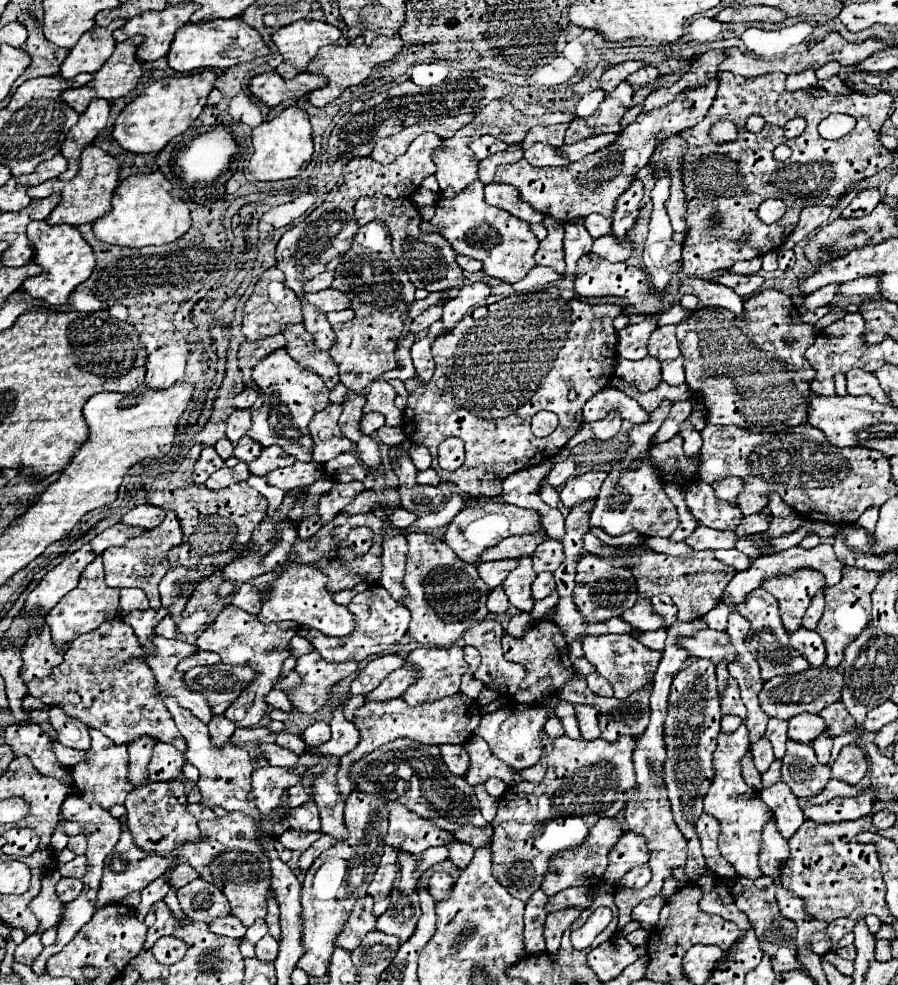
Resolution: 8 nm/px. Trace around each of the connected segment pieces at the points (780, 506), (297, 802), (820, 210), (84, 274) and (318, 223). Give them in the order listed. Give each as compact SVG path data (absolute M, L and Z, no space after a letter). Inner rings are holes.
M775 494L769 496L769 510L773 516L789 516L789 512L791 512L791 508Z
M295 784L289 788L289 802L291 802L291 808L295 806L301 806L303 802L309 800L309 790L303 786L303 784Z
M819 204L819 206L807 206L801 210L801 220L799 224L795 226L793 234L789 236L795 244L801 242L807 234L811 234L815 228L819 228L823 222L829 220L833 212L833 206L825 206L825 204Z
M45 220L31 222L27 226L27 238L29 238L29 242L35 250L33 262L39 264L43 268L43 272L35 278L27 278L23 282L23 290L29 296L33 296L37 300L43 300L51 306L67 304L69 294L75 290L75 286L85 282L95 268L95 256L93 256L91 246L81 238L77 228L73 228L69 224L49 226Z
M423 134L415 138L405 154L401 154L391 164L379 164L369 156L359 158L361 166L349 174L345 174L345 180L337 184L325 198L325 202L315 208L303 222L295 224L291 230L287 230L279 244L277 244L277 266L285 274L285 284L297 294L303 296L303 280L311 280L313 276L321 274L325 270L325 264L329 264L333 258L345 254L351 246L351 238L357 232L357 220L353 206L359 196L371 196L375 192L385 192L385 196L391 198L407 198L413 194L415 188L421 186L423 178L435 174L435 162L431 152L435 146L439 146L441 138L435 134Z

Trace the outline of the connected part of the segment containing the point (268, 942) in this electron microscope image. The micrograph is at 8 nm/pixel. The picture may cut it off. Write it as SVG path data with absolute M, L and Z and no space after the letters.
M265 934L257 944L255 944L255 948L257 948L257 958L259 960L265 960L265 962L273 962L275 958L277 958L277 950L279 950L279 942L273 938L273 936L269 936L269 934Z

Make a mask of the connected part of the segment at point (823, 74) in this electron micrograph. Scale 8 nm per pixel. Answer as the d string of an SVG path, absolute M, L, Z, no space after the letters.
M829 62L825 66L816 70L816 76L820 80L827 80L838 74L841 65L838 62Z

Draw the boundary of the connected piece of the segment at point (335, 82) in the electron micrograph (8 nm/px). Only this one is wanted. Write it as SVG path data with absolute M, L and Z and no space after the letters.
M377 36L369 46L363 44L363 42L351 42L347 46L323 46L311 62L307 66L307 72L313 72L313 74L323 74L329 82L325 88L319 88L319 90L313 90L309 94L309 102L313 106L327 106L331 100L335 100L337 96L343 94L345 88L349 86L357 86L361 84L365 78L369 78L371 70L383 62L389 62L403 46L403 40L399 36L393 36L393 38L387 38L387 36Z

